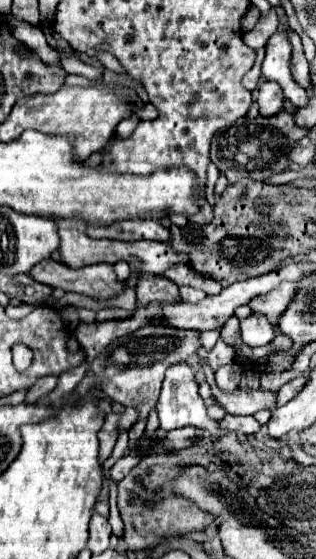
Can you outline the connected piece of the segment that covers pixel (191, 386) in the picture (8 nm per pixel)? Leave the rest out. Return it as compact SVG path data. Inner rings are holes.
M175 363L173 367L169 367L169 371L165 373L165 379L163 379L161 397L159 397L159 403L157 403L157 413L159 413L159 421L161 421L161 429L163 431L173 431L173 429L181 429L181 427L193 425L193 427L207 429L207 431L211 431L215 435L227 433L227 431L219 429L217 421L207 417L207 407L205 407L203 399L199 397L197 389L199 389L199 385L195 383L193 369L187 363Z

